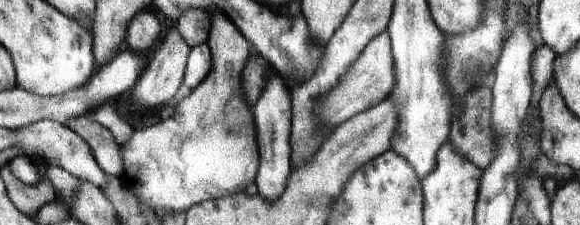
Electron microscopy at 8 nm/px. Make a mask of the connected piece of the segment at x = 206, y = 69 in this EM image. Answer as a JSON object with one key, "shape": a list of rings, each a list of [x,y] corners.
{"shape":[[[206,42],[191,47],[190,57],[187,61],[185,80],[171,101],[171,104],[179,104],[207,79],[207,76],[211,73],[212,62],[211,46]]]}

